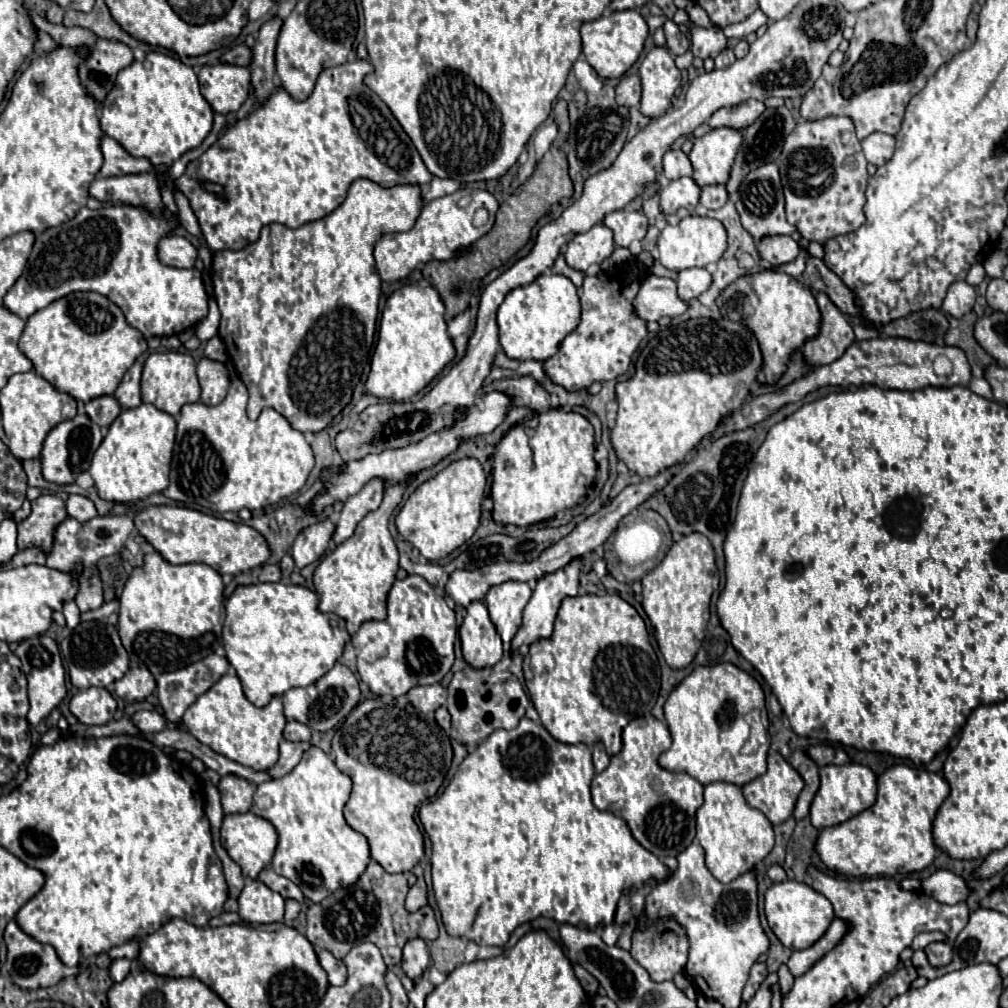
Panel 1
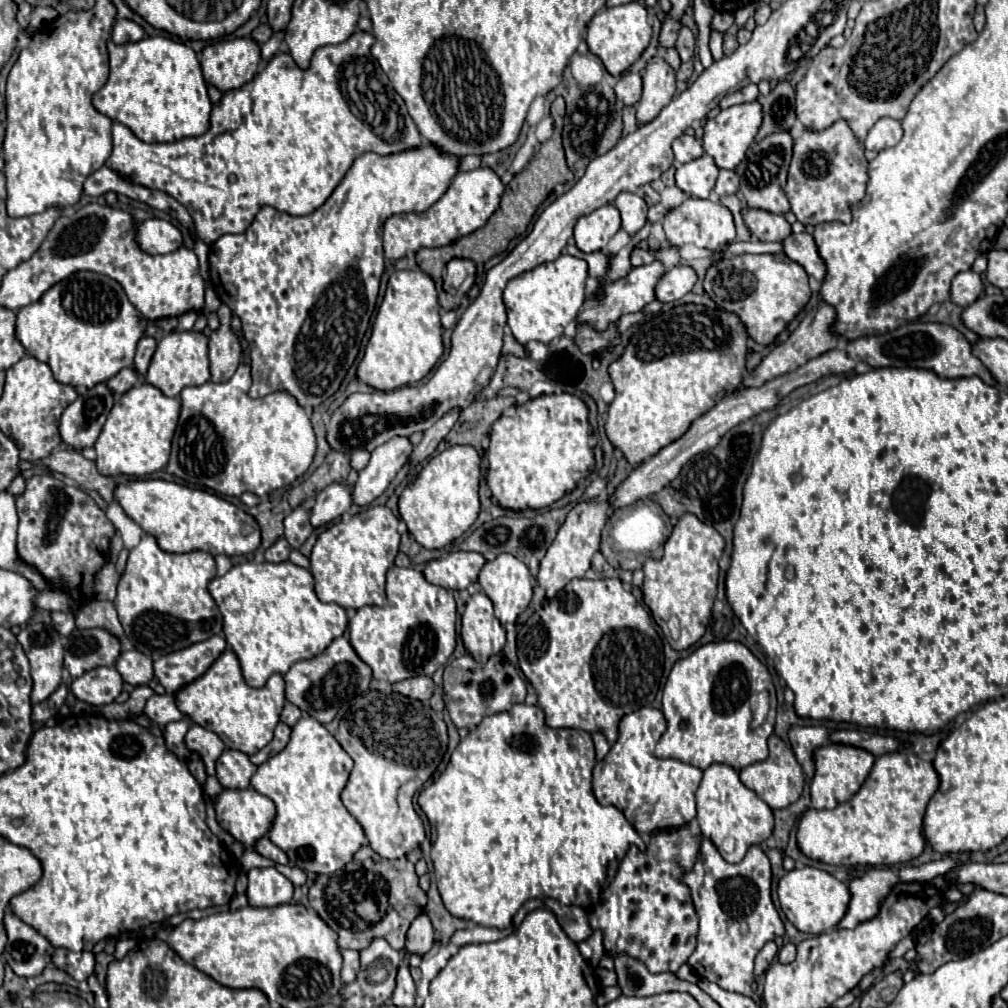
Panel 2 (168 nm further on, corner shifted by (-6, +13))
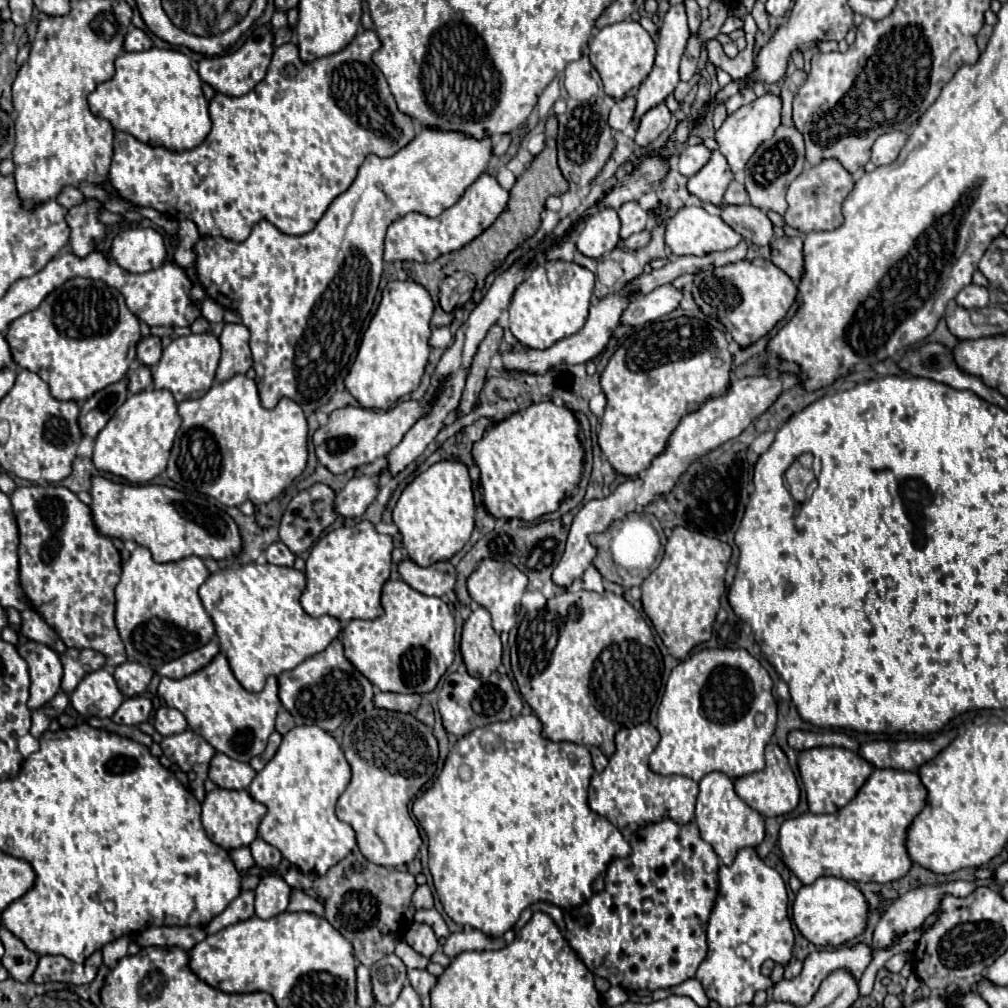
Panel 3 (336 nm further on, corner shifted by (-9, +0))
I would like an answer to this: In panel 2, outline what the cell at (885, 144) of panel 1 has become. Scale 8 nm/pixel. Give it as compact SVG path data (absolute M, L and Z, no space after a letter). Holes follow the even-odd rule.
M881 118L875 122L875 126L869 130L863 146L867 150L875 150L875 152L881 152L885 148L891 148L895 146L903 136L903 128L901 128L901 122L899 120L893 120L893 118Z

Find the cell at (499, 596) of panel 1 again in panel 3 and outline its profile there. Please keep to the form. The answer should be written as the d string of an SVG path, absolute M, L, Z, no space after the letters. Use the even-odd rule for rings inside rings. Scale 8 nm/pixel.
M482 559L476 571L472 571L472 575L466 579L468 595L472 597L472 601L476 601L478 605L490 611L492 627L496 629L496 633L510 631L514 627L516 615L520 609L520 599L526 591L526 585L528 585L528 577L518 567L512 567L512 563L494 561L494 559Z

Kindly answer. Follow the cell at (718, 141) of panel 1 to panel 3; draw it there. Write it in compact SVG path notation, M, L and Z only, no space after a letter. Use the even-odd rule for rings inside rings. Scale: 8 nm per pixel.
M766 93L762 97L758 97L756 101L740 107L738 111L734 111L732 115L728 115L728 119L722 123L722 127L716 131L716 141L720 145L720 153L726 157L728 165L732 167L734 173L742 171L746 161L752 157L752 153L756 151L756 147L770 139L776 131L776 127L780 125L780 95L774 93Z

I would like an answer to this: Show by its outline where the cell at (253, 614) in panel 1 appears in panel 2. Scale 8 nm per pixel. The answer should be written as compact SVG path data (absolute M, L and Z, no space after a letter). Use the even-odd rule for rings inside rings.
M243 562L233 566L225 576L211 580L209 592L223 614L223 632L227 644L237 654L243 678L251 688L261 688L271 674L285 674L295 662L315 658L323 654L335 638L341 638L347 628L347 612L339 604L323 604L313 588L313 574L291 562L269 564L269 562Z

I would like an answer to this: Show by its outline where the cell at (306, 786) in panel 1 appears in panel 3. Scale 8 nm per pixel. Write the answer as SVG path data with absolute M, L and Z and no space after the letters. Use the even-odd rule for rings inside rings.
M300 725L292 727L286 735L282 735L282 743L276 751L276 755L266 763L262 771L256 773L252 779L248 793L262 805L266 805L266 815L260 821L258 835L280 849L282 857L286 857L292 865L296 865L306 875L324 875L332 865L336 865L340 859L344 859L352 849L356 849L356 835L354 829L340 821L334 813L336 801L340 793L346 789L350 781L350 765L336 743L336 739L316 727L316 725Z

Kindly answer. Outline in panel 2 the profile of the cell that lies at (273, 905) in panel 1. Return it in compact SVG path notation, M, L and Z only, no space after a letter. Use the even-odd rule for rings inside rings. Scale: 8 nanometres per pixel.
M273 866L253 868L249 872L249 888L247 888L249 906L271 908L279 904L289 904L291 896L293 896L293 884Z

